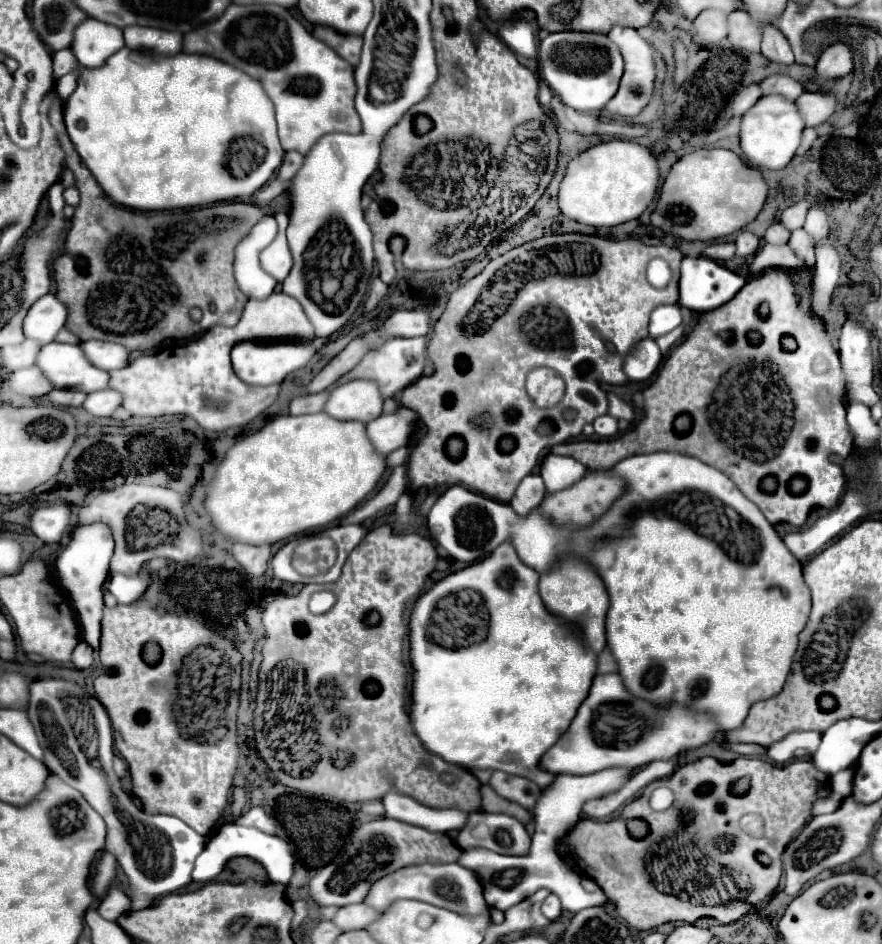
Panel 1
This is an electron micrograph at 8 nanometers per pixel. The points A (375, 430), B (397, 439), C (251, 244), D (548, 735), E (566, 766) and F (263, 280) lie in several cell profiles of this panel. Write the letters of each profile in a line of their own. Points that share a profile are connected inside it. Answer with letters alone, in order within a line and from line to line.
A B
C F
D
E

